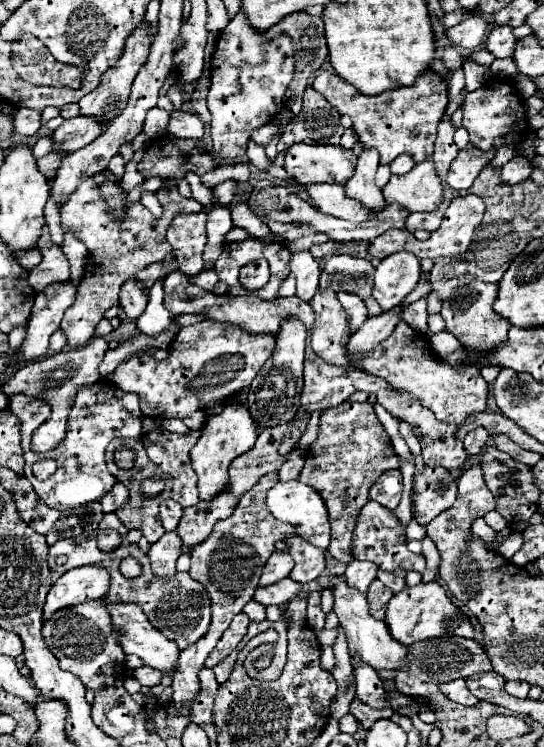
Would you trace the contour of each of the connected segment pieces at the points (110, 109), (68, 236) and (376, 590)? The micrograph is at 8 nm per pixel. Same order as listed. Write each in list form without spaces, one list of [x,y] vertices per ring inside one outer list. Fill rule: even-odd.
[[[147,23],[141,25],[141,29],[133,31],[133,35],[129,35],[127,43],[125,43],[125,53],[121,55],[121,59],[117,61],[117,65],[109,71],[105,71],[103,79],[101,79],[101,85],[93,91],[93,93],[87,93],[81,101],[79,101],[79,107],[81,107],[81,115],[83,117],[93,117],[97,121],[103,121],[105,127],[125,109],[127,101],[129,101],[129,93],[131,93],[131,85],[139,73],[139,69],[145,65],[147,61],[147,55],[149,55],[149,35],[147,35]]]
[[[65,231],[65,239],[63,239],[61,249],[63,249],[63,253],[65,253],[65,257],[71,265],[70,281],[77,287],[82,279],[83,267],[85,267],[85,259],[87,259],[87,249],[71,231]]]
[[[373,581],[369,585],[369,591],[367,591],[367,603],[369,603],[369,613],[375,617],[375,619],[385,619],[385,607],[389,603],[389,599],[393,597],[391,589],[387,589],[381,581]]]

